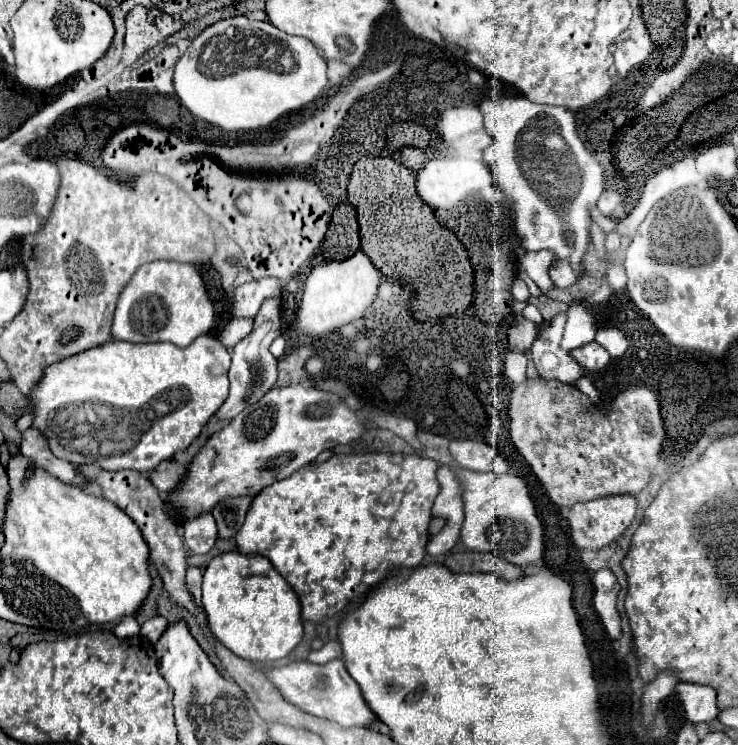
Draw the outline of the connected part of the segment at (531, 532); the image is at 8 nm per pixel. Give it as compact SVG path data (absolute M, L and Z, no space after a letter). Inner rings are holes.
M456 468L456 472L462 480L466 514L460 542L472 552L494 552L516 566L538 562L544 552L544 530L524 480L512 474L478 474L464 468Z

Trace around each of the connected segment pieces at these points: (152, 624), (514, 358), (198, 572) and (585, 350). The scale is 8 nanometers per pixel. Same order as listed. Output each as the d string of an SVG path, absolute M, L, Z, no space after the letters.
M154 616L152 620L142 624L142 636L146 636L152 644L156 644L156 640L160 640L160 636L166 632L164 628L168 628L168 620L164 616Z
M508 352L506 354L506 366L504 376L510 380L512 386L518 386L526 380L526 354L524 352Z
M192 567L188 568L188 572L186 572L186 584L188 584L188 588L192 590L192 594L194 594L194 601L200 608L203 608L202 606L202 576L203 571L201 568L198 567Z
M590 342L582 348L576 348L574 350L574 358L584 364L584 368L590 368L590 370L598 370L598 368L604 368L608 366L610 362L610 356L608 352L598 344L598 342Z

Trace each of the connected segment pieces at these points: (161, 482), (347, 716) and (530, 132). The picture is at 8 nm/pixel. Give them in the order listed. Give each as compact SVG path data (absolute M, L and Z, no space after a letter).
M170 458L166 462L160 462L158 468L150 470L148 480L152 480L152 484L164 494L164 492L168 492L170 488L174 488L180 482L184 472L186 472L186 466L176 462L174 458Z
M298 660L290 662L280 668L268 668L266 678L280 690L280 694L300 710L326 718L332 722L338 722L340 726L366 726L370 724L376 716L364 702L360 688L356 680L348 674L344 660L330 660L326 664L312 664L308 660Z
M524 96L486 100L480 110L484 114L484 126L492 136L492 144L484 152L484 162L496 174L502 192L514 200L514 218L524 250L548 248L554 252L556 260L568 260L570 268L582 276L586 272L584 256L590 246L590 210L598 204L598 198L604 190L604 178L600 164L576 134L574 114L562 106L534 104Z

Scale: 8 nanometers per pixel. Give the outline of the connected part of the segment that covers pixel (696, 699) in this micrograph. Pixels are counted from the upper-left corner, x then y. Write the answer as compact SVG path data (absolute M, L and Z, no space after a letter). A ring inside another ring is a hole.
M680 682L676 694L684 706L684 716L690 722L710 722L718 718L718 692L710 686L700 686L692 682Z

